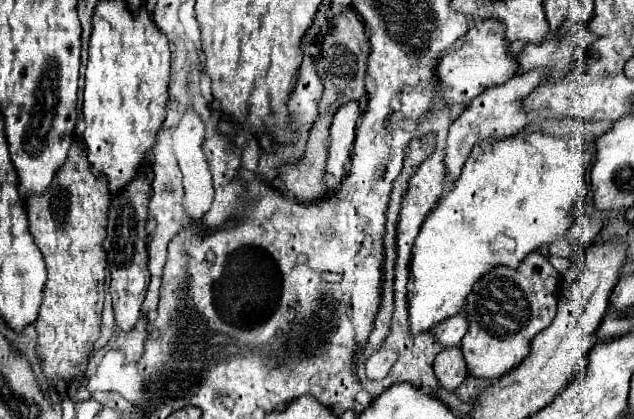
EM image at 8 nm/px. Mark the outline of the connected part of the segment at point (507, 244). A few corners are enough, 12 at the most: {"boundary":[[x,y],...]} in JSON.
{"boundary":[[580,138],[484,140],[410,262],[410,330],[562,240]]}

